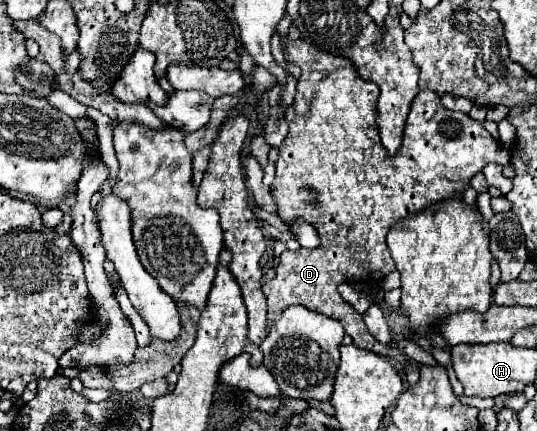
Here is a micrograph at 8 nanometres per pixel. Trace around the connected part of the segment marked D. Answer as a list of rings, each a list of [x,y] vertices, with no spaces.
[[[284,36],[282,42],[286,60],[294,62],[302,70],[302,74],[298,78],[298,92],[294,100],[296,116],[290,122],[288,136],[278,148],[280,154],[276,158],[276,178],[272,182],[272,194],[278,202],[278,214],[286,222],[300,218],[314,226],[322,240],[322,246],[316,250],[302,248],[296,252],[284,252],[280,256],[276,276],[262,286],[268,302],[268,320],[274,322],[286,306],[306,306],[312,312],[338,320],[344,326],[346,334],[352,336],[356,346],[404,362],[408,358],[406,354],[400,354],[400,350],[396,348],[382,346],[368,332],[362,314],[356,312],[348,302],[344,302],[336,292],[338,284],[356,282],[366,288],[378,286],[390,272],[396,270],[386,246],[386,232],[390,230],[390,226],[394,226],[398,220],[404,220],[404,216],[424,210],[426,206],[446,196],[460,196],[470,184],[470,178],[482,172],[488,162],[498,162],[500,166],[510,164],[510,152],[500,150],[498,142],[486,132],[486,128],[480,122],[472,120],[468,114],[450,112],[448,108],[444,108],[436,92],[418,92],[406,118],[404,142],[398,152],[390,156],[382,146],[376,130],[378,86],[374,82],[362,80],[356,74],[350,58],[346,56],[322,52],[306,40],[290,40],[288,36]]]

